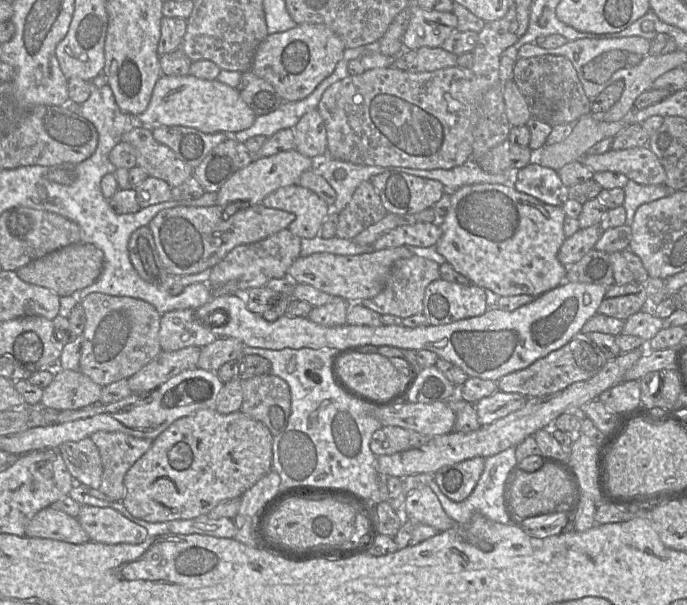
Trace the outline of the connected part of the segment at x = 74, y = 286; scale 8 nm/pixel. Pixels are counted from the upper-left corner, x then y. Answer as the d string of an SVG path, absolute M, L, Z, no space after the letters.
M79 242L32 261L15 270L15 273L26 283L47 288L58 296L64 297L93 284L99 278L102 269L103 252L93 244Z

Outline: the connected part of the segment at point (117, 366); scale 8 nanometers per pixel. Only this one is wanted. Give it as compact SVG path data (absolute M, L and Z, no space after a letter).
M91 293L80 301L80 305L85 313L85 327L78 370L101 387L128 379L162 352L159 341L161 315L151 304L131 297Z

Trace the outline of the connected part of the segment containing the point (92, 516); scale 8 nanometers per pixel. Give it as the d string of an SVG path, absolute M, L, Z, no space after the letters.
M81 505L76 519L90 541L104 544L140 544L148 538L144 527L112 508Z

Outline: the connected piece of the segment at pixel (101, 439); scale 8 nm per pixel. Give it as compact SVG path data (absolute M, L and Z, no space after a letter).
M106 431L95 432L90 439L97 446L102 463L102 479L98 490L112 501L122 502L124 477L133 464L149 450L152 440Z

